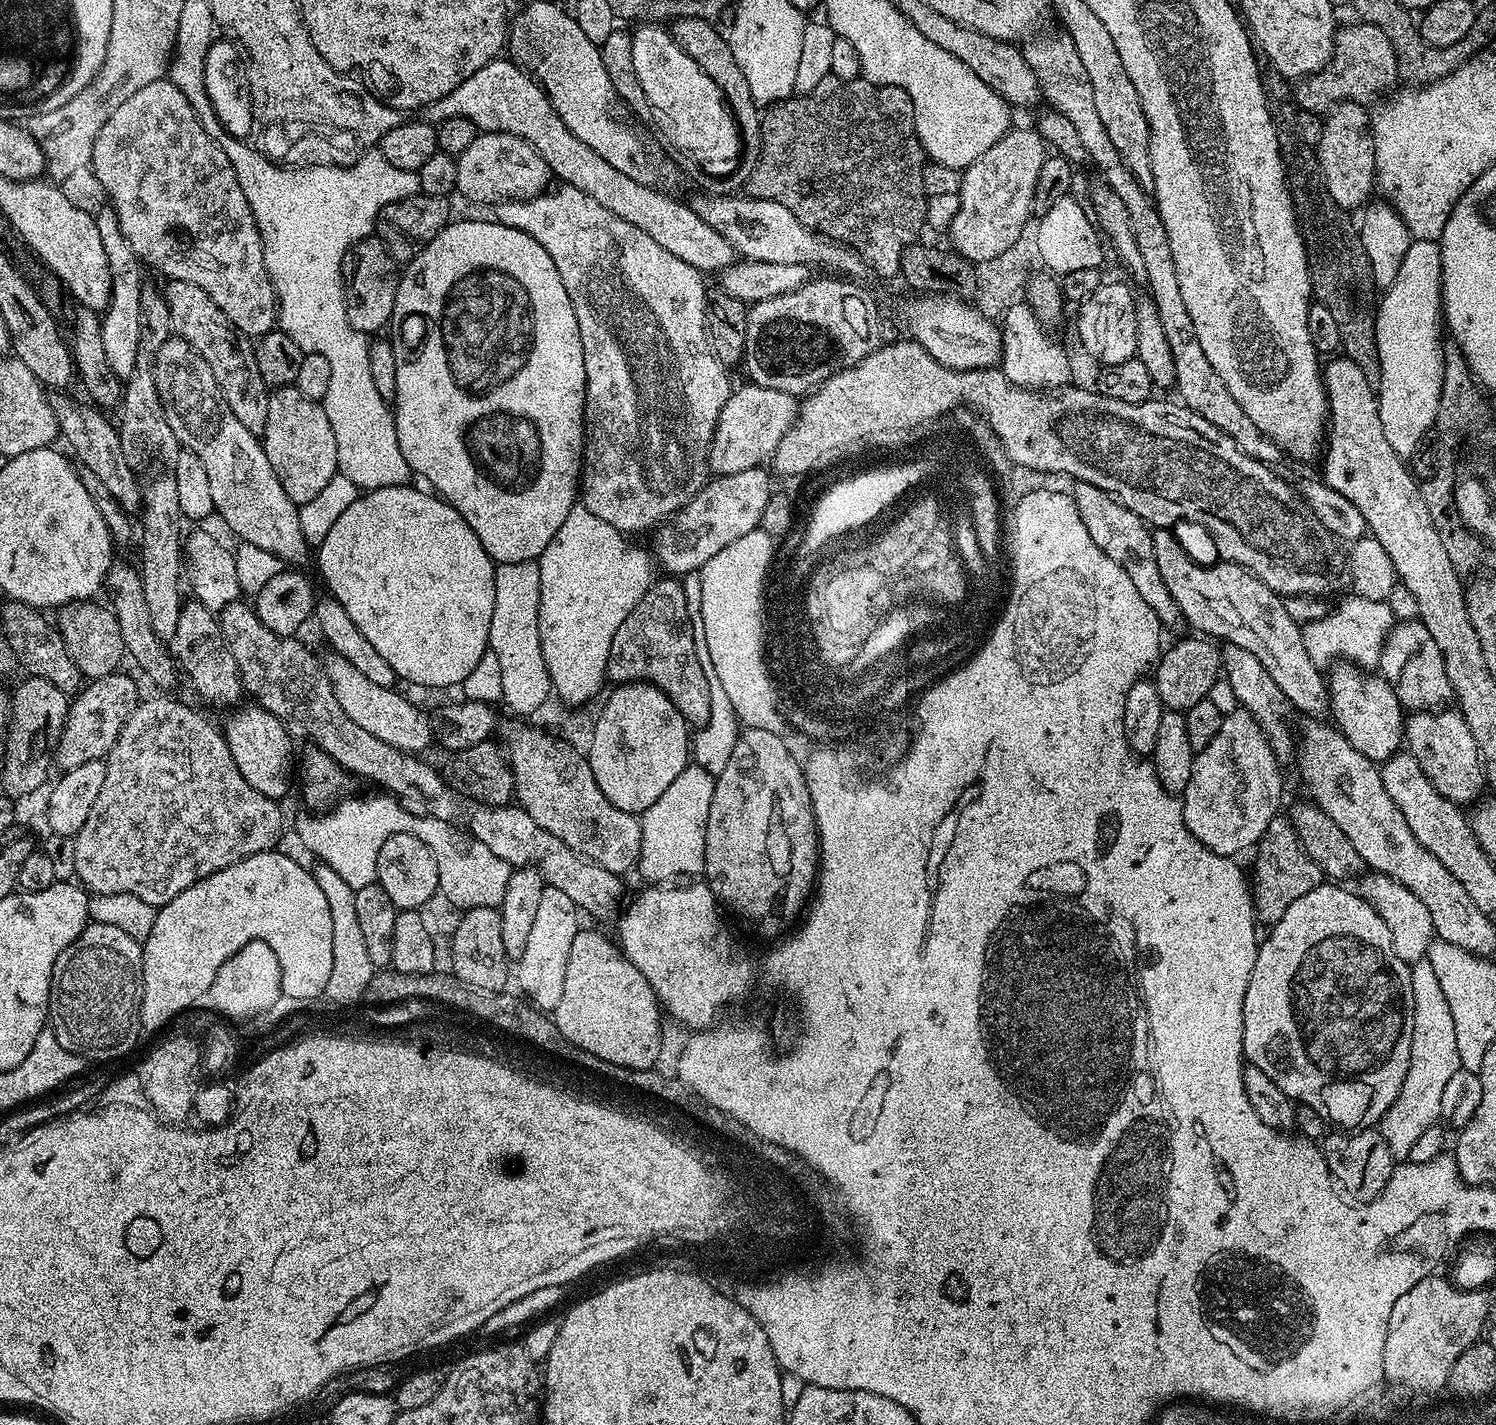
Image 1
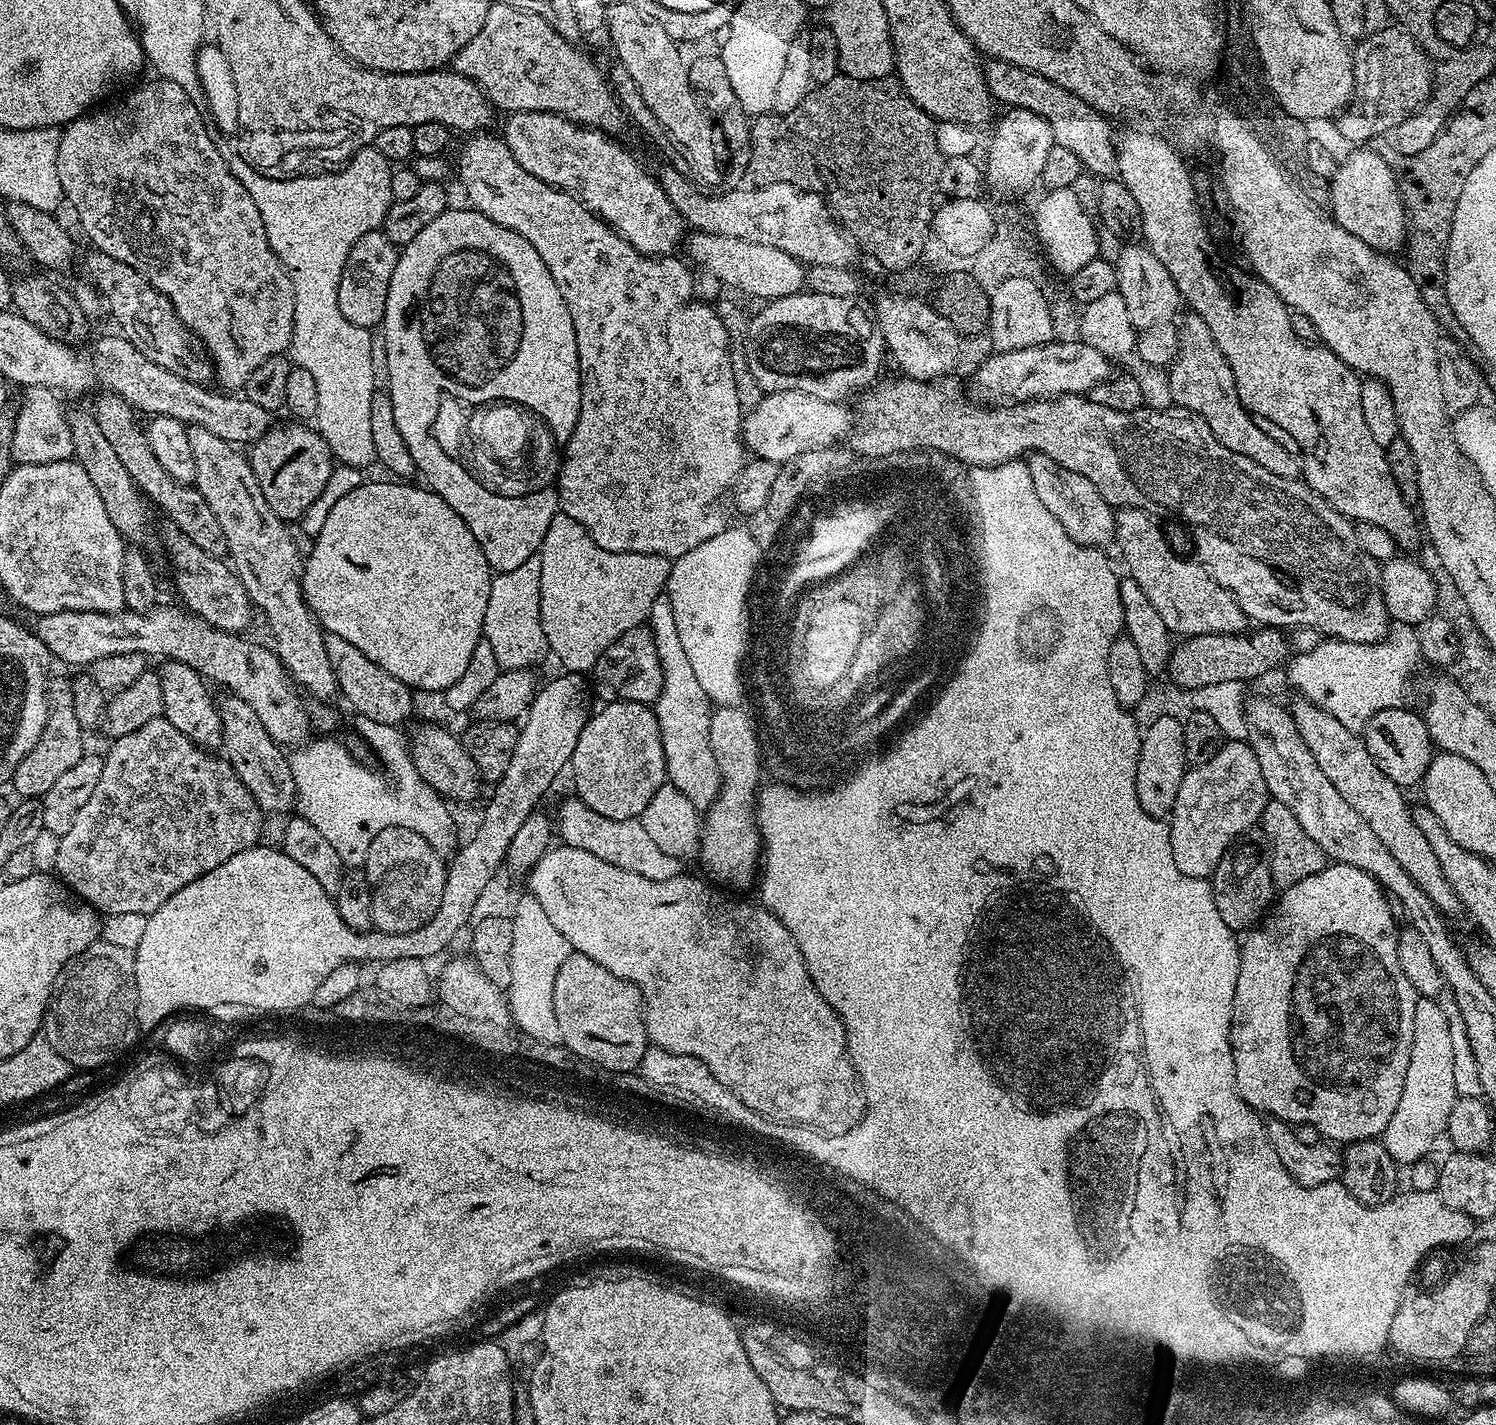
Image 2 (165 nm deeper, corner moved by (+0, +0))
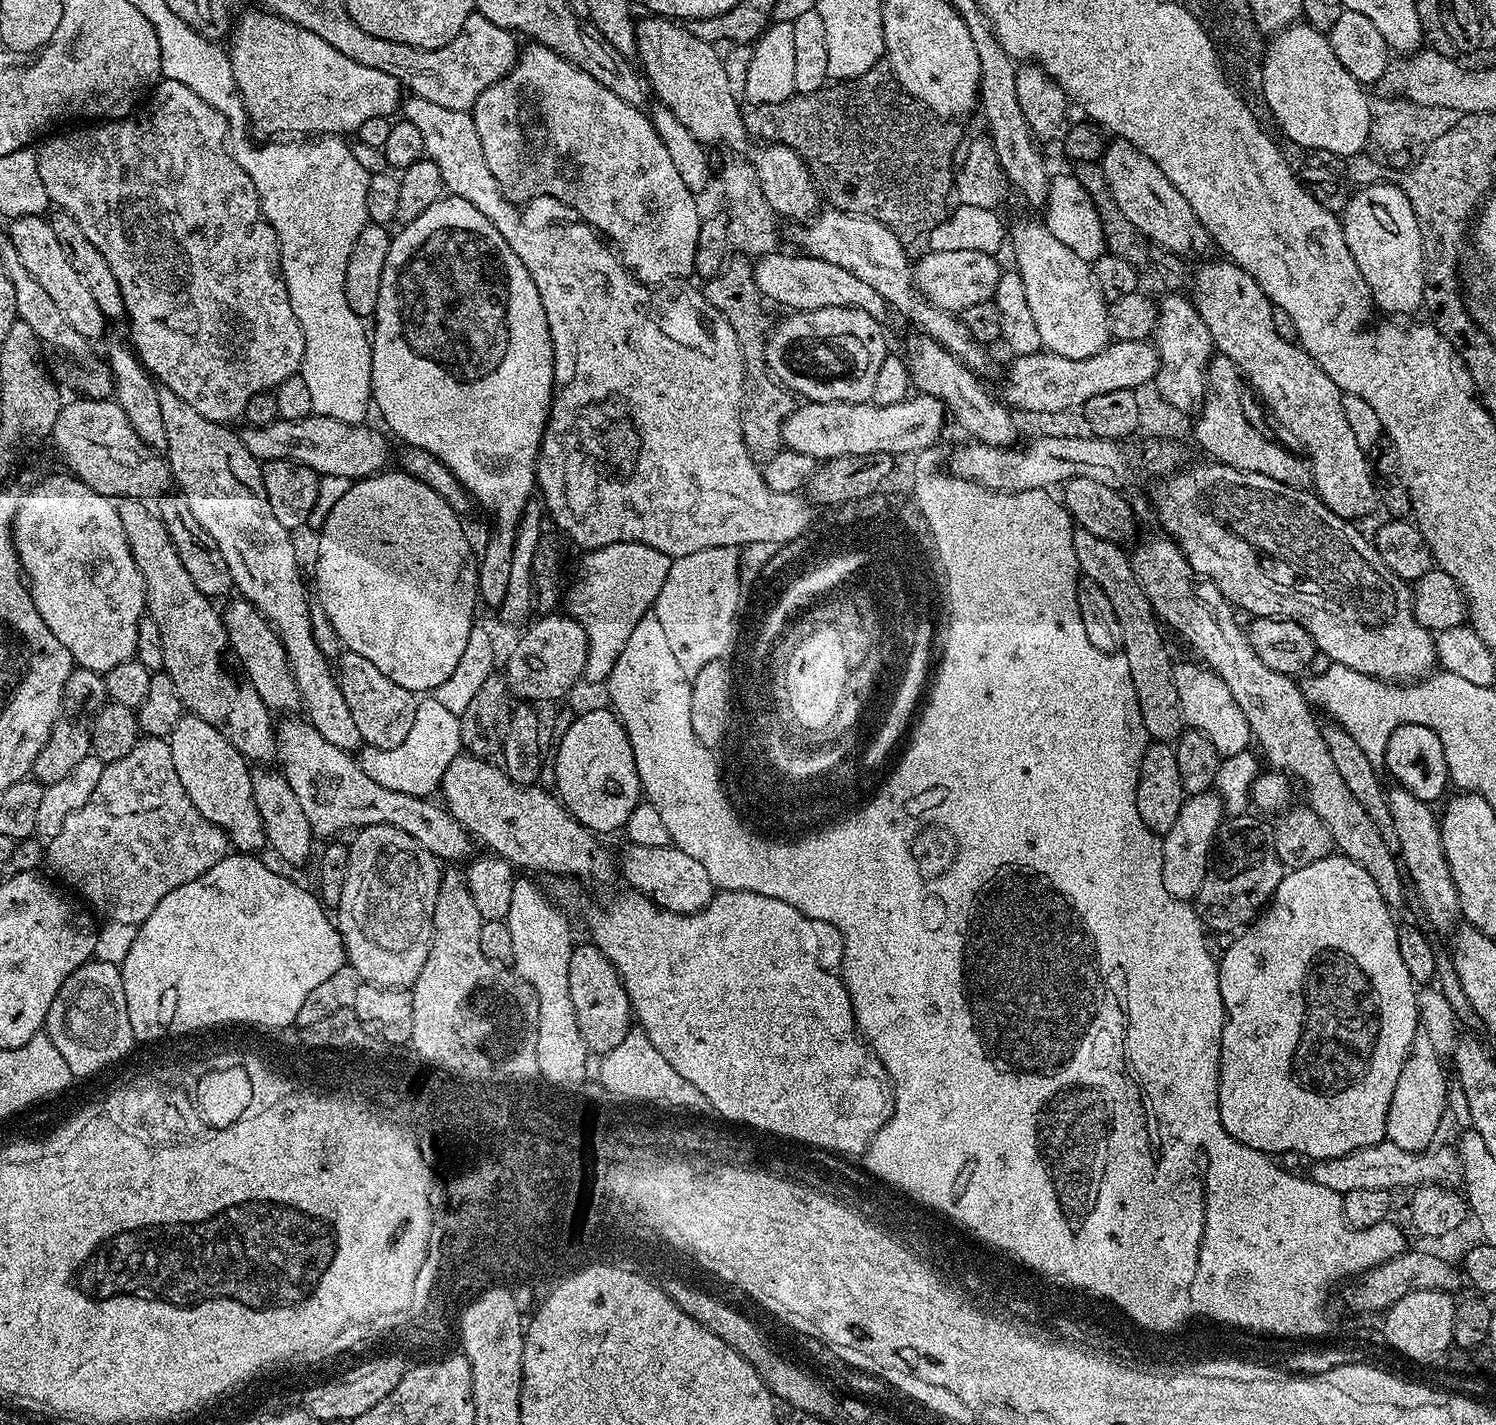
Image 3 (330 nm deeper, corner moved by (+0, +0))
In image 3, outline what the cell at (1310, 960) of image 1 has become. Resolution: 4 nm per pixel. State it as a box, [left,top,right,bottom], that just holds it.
[1218,854,1420,1162]

